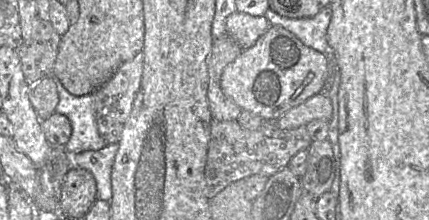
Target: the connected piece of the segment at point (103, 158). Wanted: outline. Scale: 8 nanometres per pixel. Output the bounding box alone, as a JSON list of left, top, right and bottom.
[71,144,119,200]

